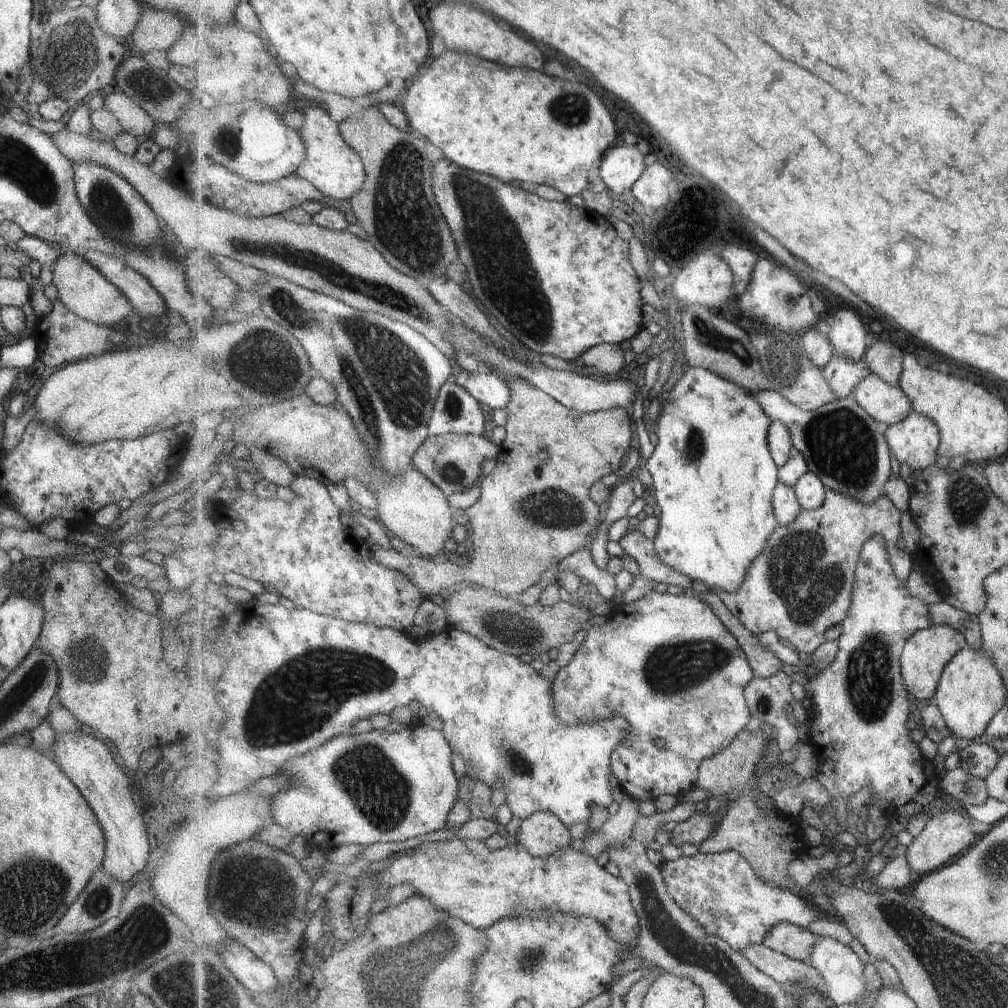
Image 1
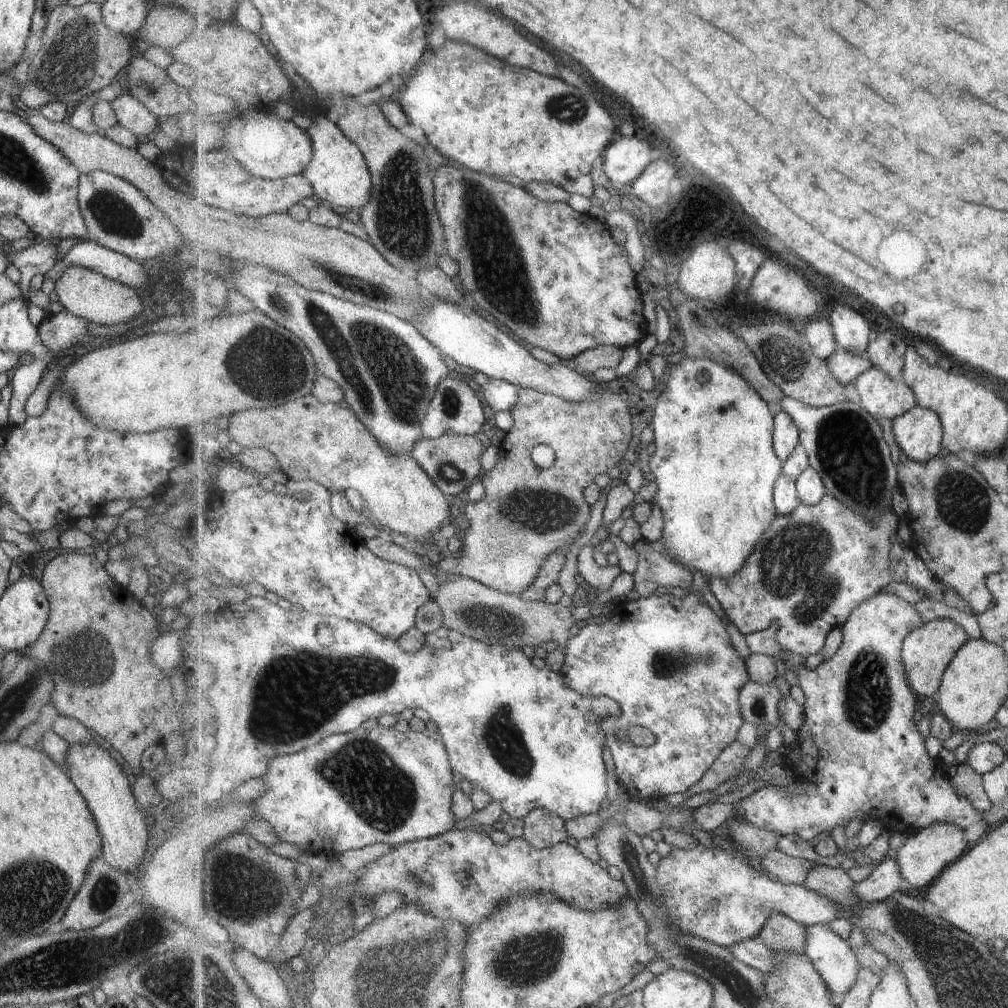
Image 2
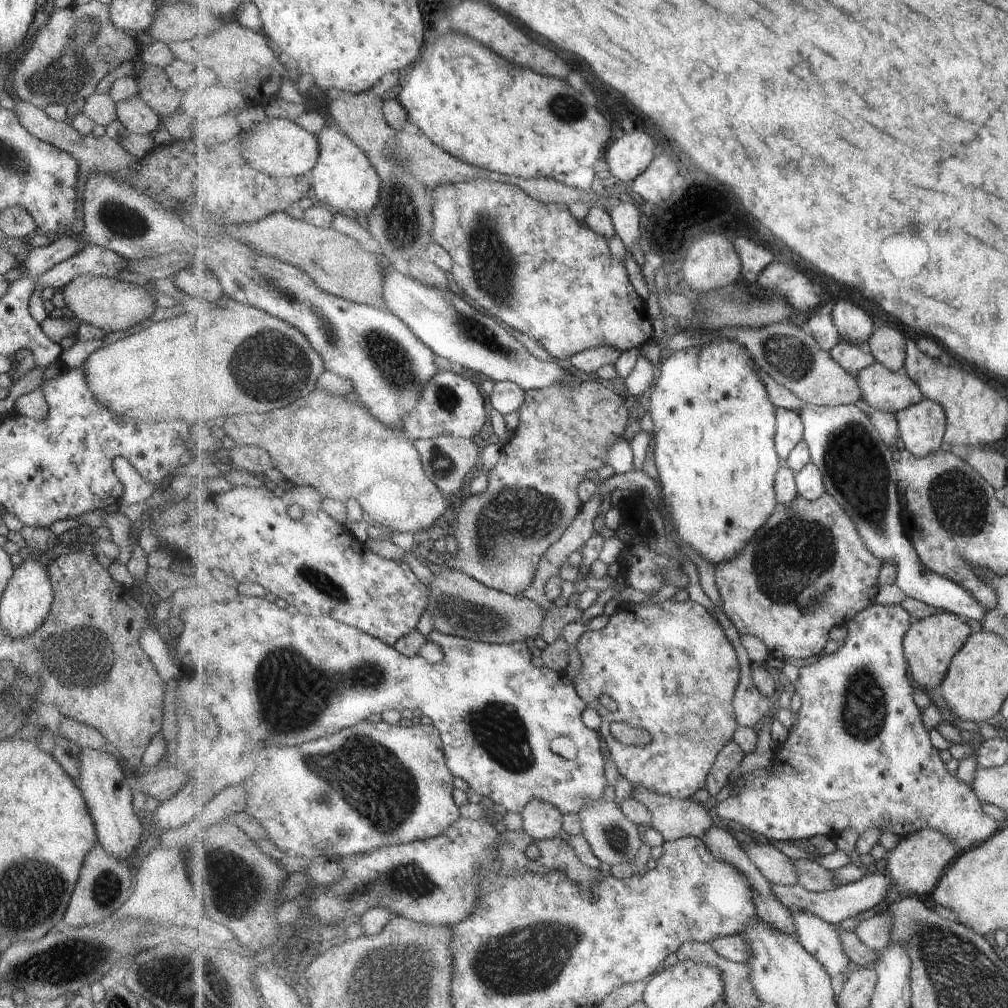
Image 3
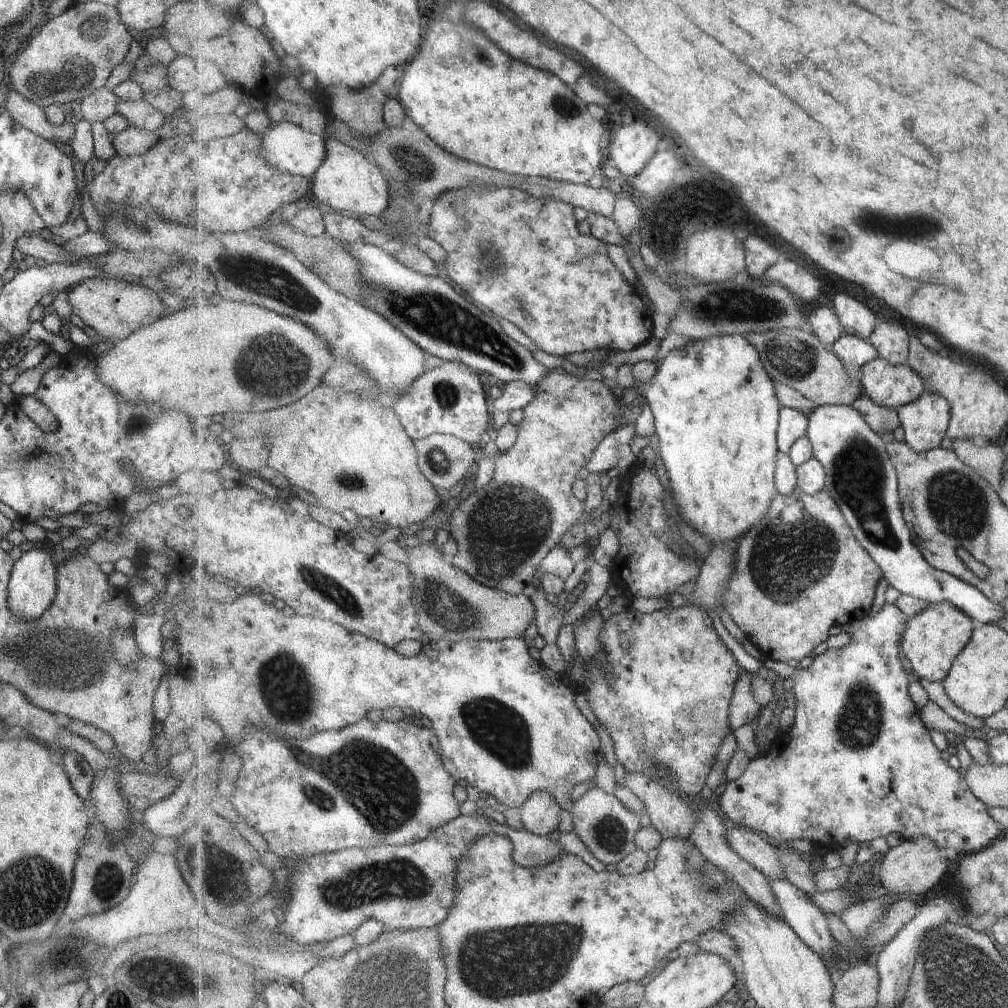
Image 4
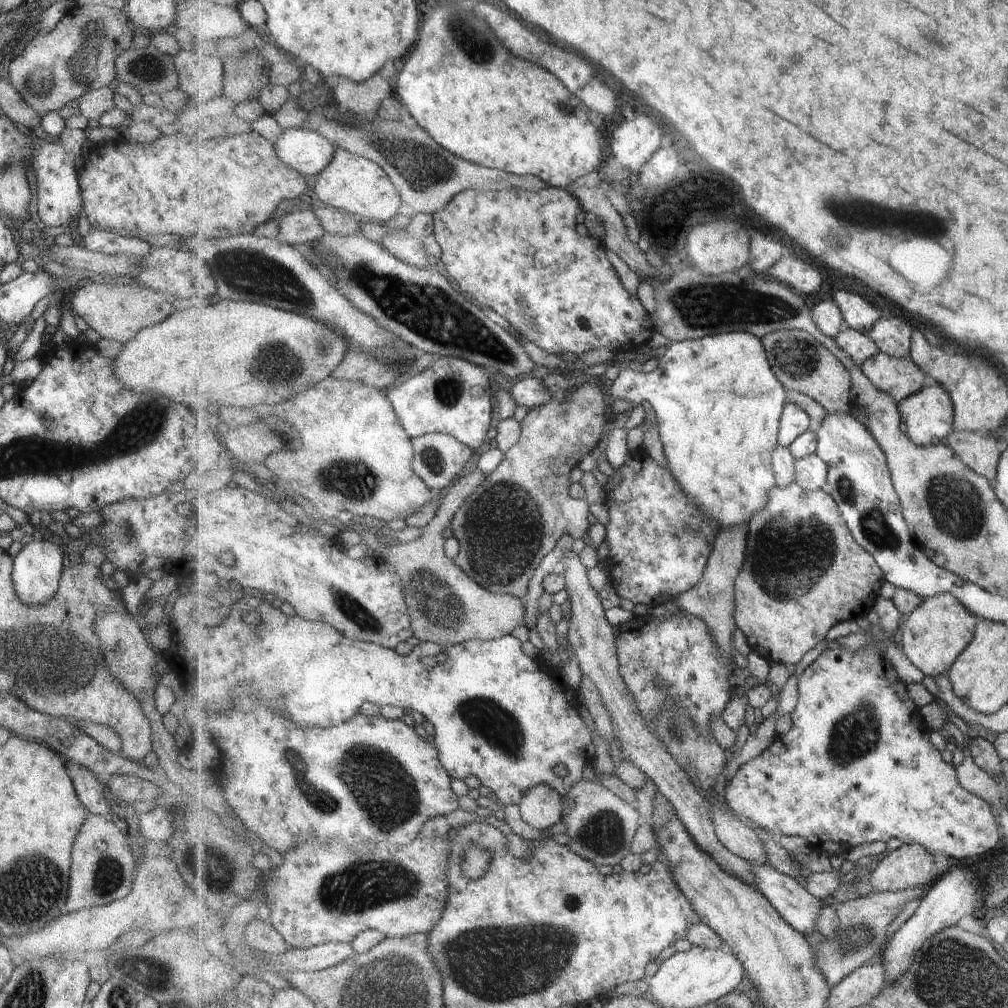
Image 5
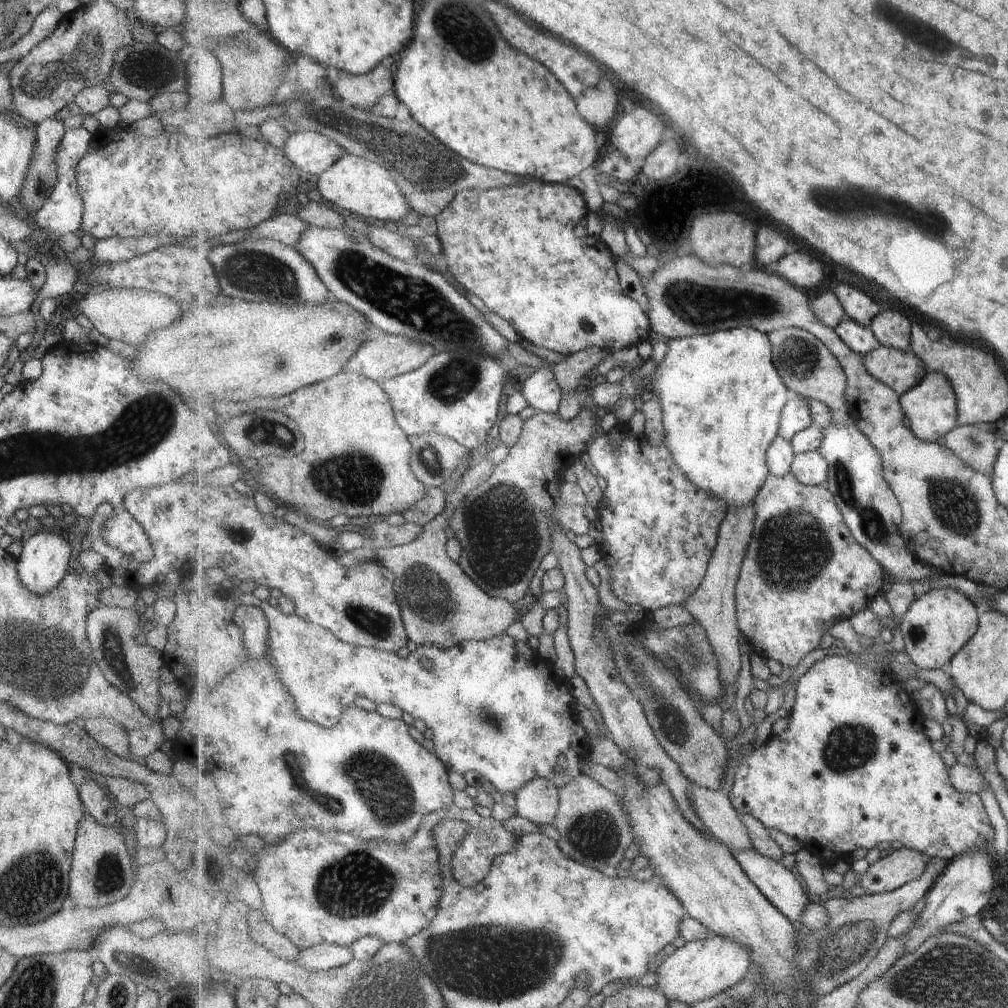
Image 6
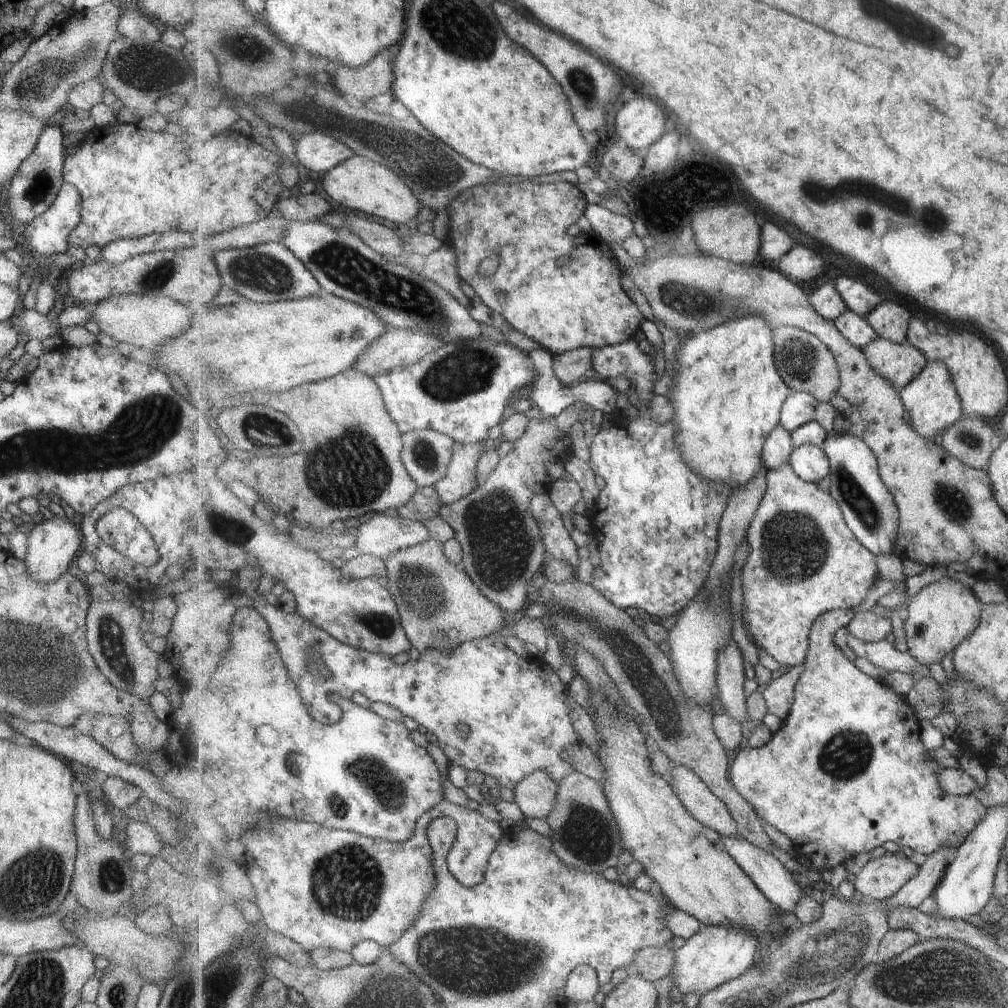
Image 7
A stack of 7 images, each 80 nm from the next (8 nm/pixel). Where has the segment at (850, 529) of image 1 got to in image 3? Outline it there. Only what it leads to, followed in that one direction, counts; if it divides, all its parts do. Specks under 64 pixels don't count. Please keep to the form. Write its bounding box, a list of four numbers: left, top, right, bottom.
[714,493,883,663]

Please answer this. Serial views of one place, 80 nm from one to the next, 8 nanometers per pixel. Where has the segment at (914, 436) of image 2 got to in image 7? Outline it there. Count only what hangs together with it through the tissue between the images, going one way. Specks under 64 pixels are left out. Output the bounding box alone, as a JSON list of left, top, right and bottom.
[899,362,963,438]

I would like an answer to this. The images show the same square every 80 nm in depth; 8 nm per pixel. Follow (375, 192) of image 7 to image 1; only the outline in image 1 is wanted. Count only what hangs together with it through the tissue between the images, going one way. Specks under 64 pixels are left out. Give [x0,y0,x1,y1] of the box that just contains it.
[296,107,367,203]

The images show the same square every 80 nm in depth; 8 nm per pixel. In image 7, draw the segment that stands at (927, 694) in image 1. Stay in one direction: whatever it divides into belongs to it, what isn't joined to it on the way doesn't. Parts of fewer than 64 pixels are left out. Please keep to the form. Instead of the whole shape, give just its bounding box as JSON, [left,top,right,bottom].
[904,572,982,664]

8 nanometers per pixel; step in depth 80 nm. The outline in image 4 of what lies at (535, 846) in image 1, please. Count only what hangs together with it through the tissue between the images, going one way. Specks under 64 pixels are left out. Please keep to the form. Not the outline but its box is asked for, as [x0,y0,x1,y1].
[521,791,563,837]

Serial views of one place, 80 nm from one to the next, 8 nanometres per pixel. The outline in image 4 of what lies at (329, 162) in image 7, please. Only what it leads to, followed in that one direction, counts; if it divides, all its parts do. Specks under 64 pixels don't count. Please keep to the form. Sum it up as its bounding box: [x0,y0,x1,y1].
[261,122,326,178]

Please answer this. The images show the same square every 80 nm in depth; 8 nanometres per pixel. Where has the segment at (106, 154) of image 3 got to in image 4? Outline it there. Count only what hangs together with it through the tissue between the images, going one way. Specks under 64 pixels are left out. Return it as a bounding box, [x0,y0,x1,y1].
[5,88,74,144]

